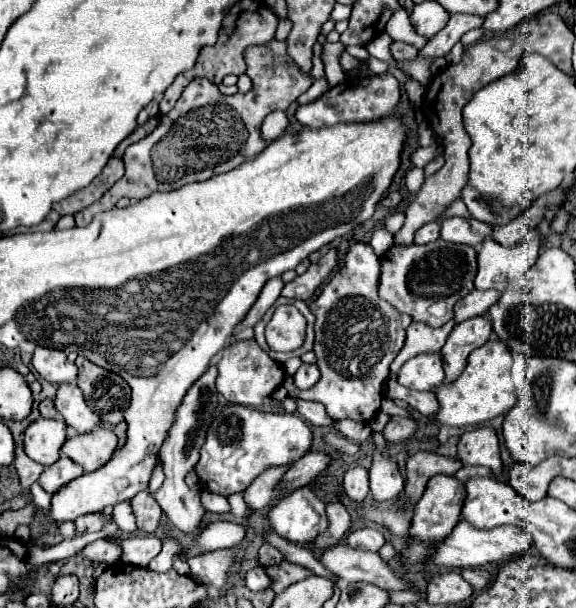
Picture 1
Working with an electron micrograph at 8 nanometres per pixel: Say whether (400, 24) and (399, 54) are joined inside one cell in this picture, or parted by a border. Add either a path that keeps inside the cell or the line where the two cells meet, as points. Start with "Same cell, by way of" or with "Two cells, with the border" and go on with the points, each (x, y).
Two cells, with the border (393, 40), (409, 43), (410, 45), (416, 47), (416, 49), (418, 49), (419, 52)

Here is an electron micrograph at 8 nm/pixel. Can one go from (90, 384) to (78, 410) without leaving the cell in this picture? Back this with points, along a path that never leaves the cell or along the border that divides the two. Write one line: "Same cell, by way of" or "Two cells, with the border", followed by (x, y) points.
Two cells, with the border (77, 384), (84, 394), (88, 407), (100, 417), (103, 425)

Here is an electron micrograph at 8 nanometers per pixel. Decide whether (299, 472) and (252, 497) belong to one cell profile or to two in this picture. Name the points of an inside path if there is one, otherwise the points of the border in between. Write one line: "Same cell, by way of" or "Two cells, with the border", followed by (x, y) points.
Two cells, with the border (282, 494), (276, 491), (276, 485), (279, 483), (279, 480), (282, 479), (282, 477), (284, 476), (284, 473), (291, 467), (291, 464)

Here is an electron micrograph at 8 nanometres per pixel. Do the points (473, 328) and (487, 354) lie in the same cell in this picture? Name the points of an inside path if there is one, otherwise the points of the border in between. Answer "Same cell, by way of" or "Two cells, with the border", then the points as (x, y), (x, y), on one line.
Two cells, with the border (443, 384), (452, 384), (458, 379), (468, 364), (470, 353), (478, 350), (478, 347), (482, 347), (491, 339)

